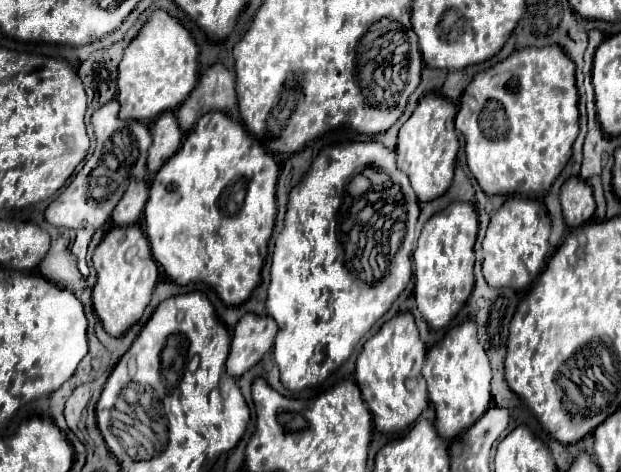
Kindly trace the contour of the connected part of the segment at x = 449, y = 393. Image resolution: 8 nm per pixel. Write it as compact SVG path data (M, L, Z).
M471 320L455 326L437 346L427 352L423 366L423 378L427 380L429 400L435 408L435 428L445 440L451 440L473 426L491 404L491 366L487 354L479 346L475 324Z

